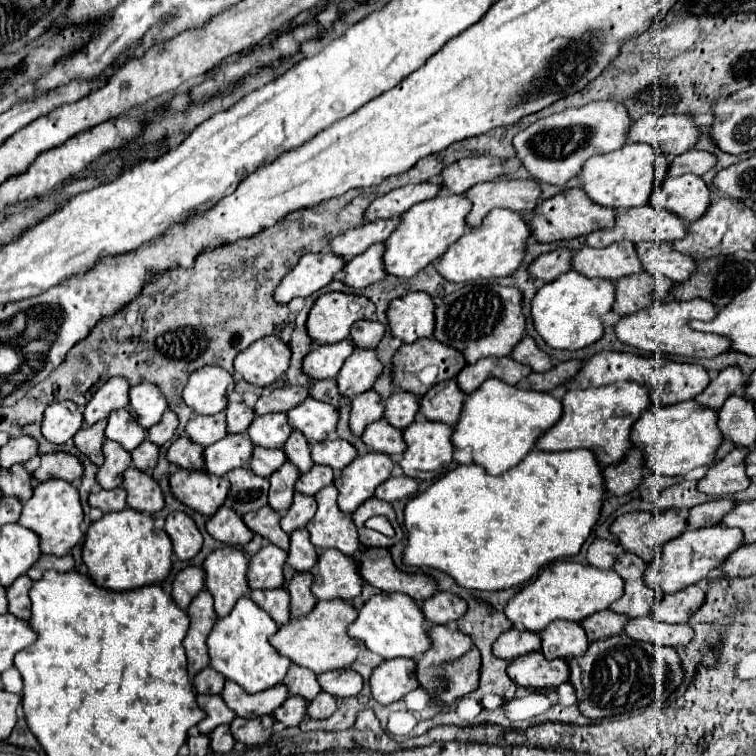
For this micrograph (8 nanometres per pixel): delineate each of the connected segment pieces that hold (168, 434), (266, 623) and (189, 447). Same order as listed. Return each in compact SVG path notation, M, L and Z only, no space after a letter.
M166 411L158 421L158 425L148 429L148 439L154 441L154 445L164 445L166 441L172 439L176 427L178 427L178 417L172 411Z
M240 597L230 615L218 619L206 639L210 667L220 671L226 679L238 683L246 693L260 693L278 685L290 667L290 659L278 655L274 647L270 647L268 639L276 631L278 625L270 619L270 615L266 615L266 611L256 607L250 597Z
M180 437L168 447L166 461L176 463L178 467L188 469L188 471L200 471L202 469L202 451L204 451L204 447L192 443L188 437Z

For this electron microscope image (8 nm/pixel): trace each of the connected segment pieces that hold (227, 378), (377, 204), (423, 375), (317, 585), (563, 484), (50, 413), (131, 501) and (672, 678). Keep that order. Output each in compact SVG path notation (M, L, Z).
M208 365L190 375L182 399L196 415L214 415L226 409L228 393L232 389L232 375L220 367Z
M418 183L418 185L406 185L398 187L378 199L374 199L368 209L364 211L364 221L378 221L378 219L390 219L400 217L406 213L414 203L426 201L436 197L442 191L438 183Z
M432 337L420 339L410 345L402 345L396 351L396 355L392 357L392 383L402 391L408 391L408 393L414 393L420 397L439 382L454 379L464 365L466 365L466 361L460 351L442 345L442 343L434 341Z
M334 549L318 551L318 565L314 567L314 583L310 587L316 599L332 601L344 599L350 601L362 591L362 577L358 573L358 565L352 557L342 555Z
M534 449L518 467L512 467L506 475L498 477L488 475L474 463L458 465L404 507L408 543L402 553L402 563L408 567L438 569L466 589L510 589L530 581L542 567L554 563L554 559L576 555L598 521L602 499L602 469L594 463L594 453L588 449L560 453Z
M58 401L44 411L42 435L50 443L66 443L82 427L82 411L72 401Z
M128 467L124 471L124 491L128 493L126 503L136 511L158 513L164 507L164 497L158 483L148 475L138 471L136 467Z
M624 633L590 643L584 655L568 659L568 667L568 681L576 689L578 709L588 719L634 715L654 703L656 697L664 703L678 689L684 677L674 649L634 641Z

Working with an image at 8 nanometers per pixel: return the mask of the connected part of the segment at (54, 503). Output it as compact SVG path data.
M50 479L50 481L38 483L34 487L34 495L22 507L18 525L34 531L40 537L42 555L64 557L82 539L82 531L80 531L82 521L84 521L84 513L82 513L82 505L80 505L76 487L62 479Z

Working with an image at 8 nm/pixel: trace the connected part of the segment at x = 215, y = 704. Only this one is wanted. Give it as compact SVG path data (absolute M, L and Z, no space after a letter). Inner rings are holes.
M196 695L198 707L206 713L206 717L196 725L202 735L208 735L214 727L222 723L230 723L236 715L226 707L226 703L220 699L220 695Z

